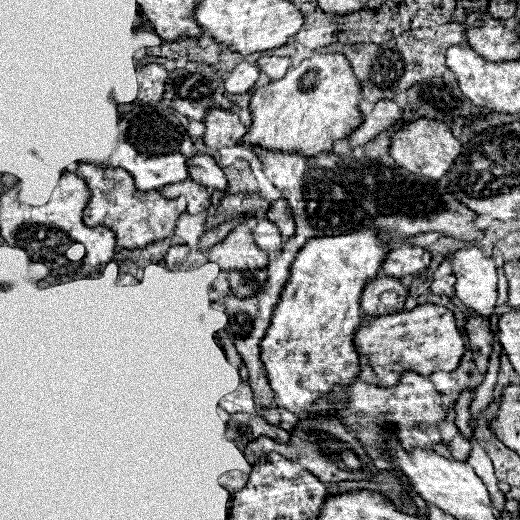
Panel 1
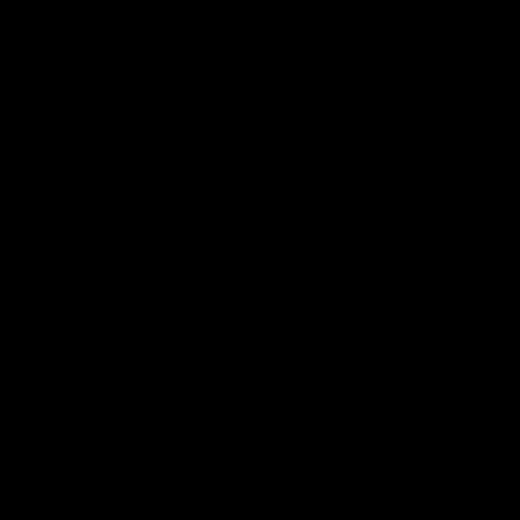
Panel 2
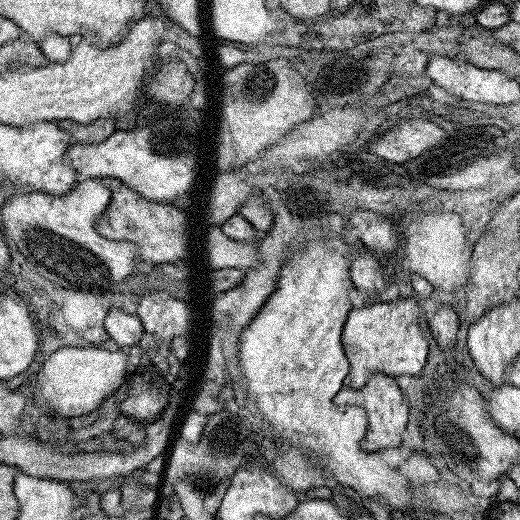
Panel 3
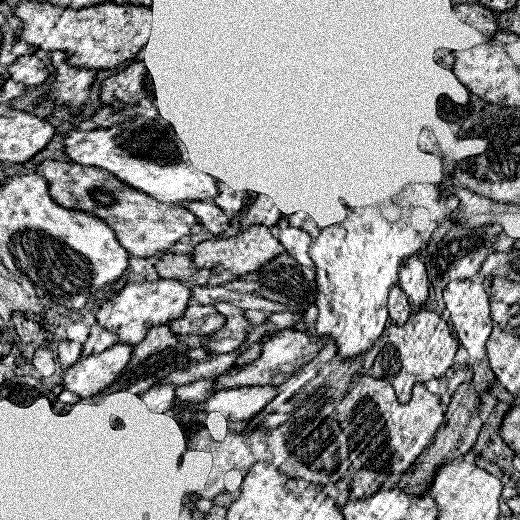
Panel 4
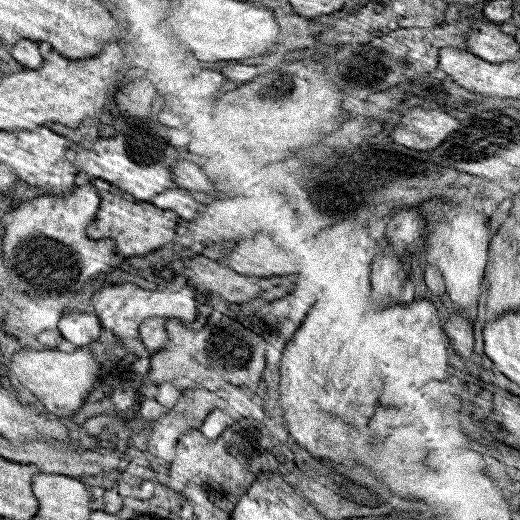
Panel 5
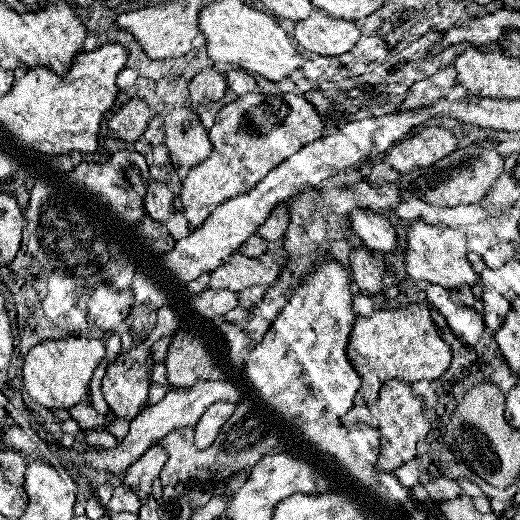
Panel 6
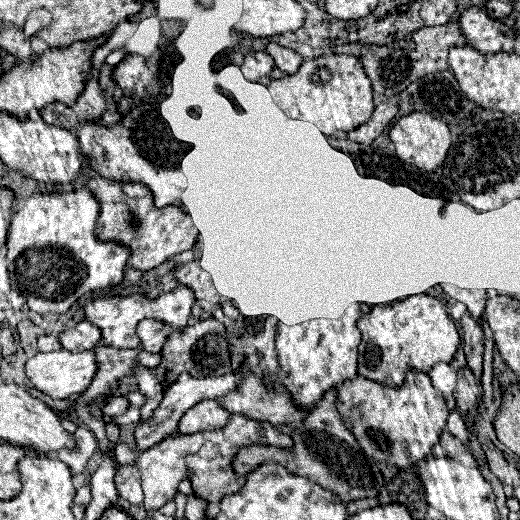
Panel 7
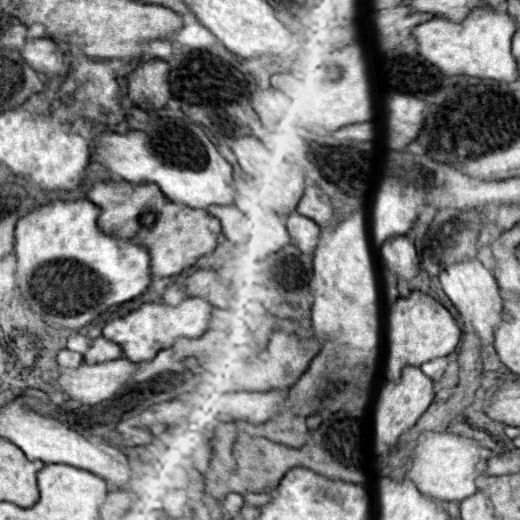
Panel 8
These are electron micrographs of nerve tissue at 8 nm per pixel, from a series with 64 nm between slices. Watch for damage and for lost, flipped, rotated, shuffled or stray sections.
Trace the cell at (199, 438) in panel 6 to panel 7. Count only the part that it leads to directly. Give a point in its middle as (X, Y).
(204, 416)

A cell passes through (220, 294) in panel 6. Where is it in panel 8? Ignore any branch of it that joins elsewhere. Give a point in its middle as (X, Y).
(204, 284)

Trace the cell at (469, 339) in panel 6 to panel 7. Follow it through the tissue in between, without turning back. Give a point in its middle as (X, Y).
(472, 332)

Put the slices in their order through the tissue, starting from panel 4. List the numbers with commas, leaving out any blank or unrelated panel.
4, 8, 7, 1, 5, 3, 6

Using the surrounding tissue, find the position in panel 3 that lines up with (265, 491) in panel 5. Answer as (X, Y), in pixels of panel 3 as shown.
(249, 474)

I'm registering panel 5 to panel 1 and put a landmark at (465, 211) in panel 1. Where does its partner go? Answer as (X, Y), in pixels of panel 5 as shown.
(463, 174)

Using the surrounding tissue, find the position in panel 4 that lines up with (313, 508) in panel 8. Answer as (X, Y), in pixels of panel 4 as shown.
(272, 503)

